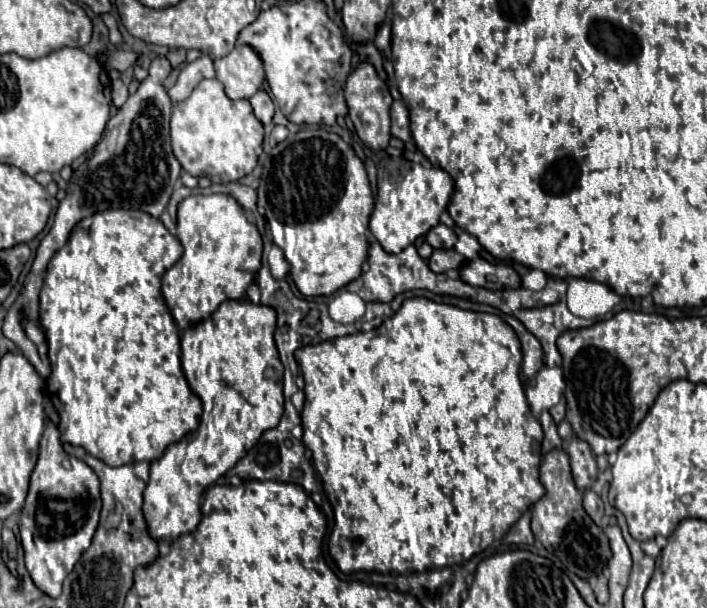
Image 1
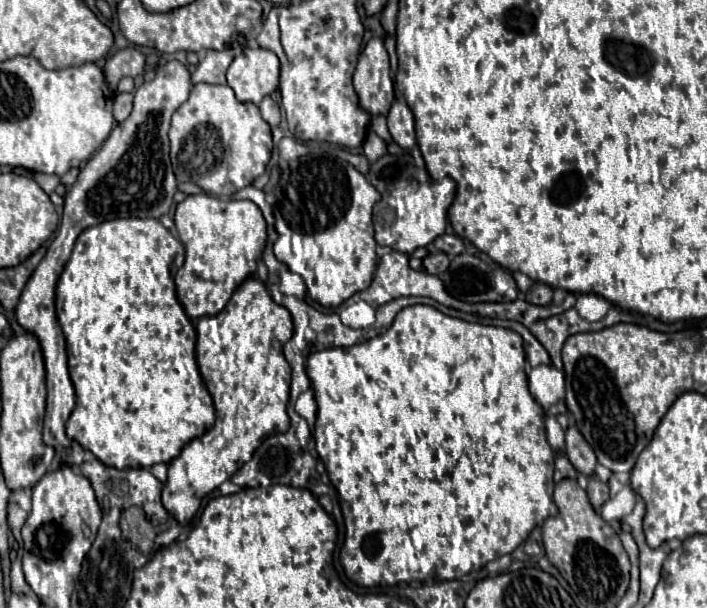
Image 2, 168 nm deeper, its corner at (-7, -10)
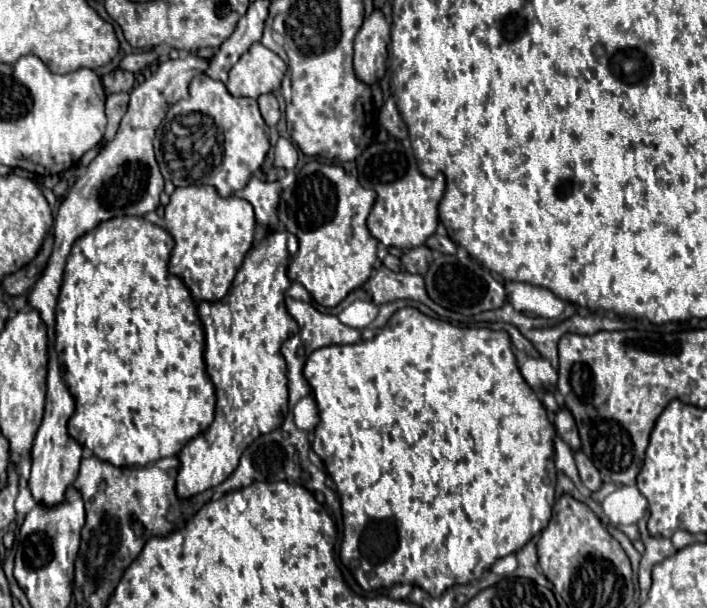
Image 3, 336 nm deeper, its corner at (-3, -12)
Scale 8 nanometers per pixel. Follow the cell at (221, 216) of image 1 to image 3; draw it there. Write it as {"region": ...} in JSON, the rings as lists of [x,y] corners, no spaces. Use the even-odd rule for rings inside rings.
{"region":[[[179,186],[165,206],[165,224],[175,240],[169,272],[181,276],[195,300],[221,300],[253,244],[255,214],[247,200],[221,198],[211,186]]]}

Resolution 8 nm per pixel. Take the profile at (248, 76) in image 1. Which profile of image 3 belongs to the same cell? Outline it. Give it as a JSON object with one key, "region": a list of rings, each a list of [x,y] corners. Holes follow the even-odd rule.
{"region":[[[255,42],[229,70],[227,90],[233,96],[259,98],[281,86],[285,70],[285,62],[275,52],[265,48],[261,42]]]}

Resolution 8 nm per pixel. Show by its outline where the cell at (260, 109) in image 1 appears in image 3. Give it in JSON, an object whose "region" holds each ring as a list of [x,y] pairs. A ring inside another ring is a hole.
{"region":[[[263,94],[259,96],[259,110],[261,110],[261,116],[263,120],[269,124],[269,126],[275,126],[279,122],[279,102],[275,98],[275,94]]]}

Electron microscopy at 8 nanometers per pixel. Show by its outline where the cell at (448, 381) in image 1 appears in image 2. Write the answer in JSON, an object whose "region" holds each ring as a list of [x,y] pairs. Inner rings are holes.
{"region":[[[407,306],[407,308],[403,308],[403,310],[401,310],[401,312],[399,312],[399,314],[397,314],[397,316],[395,316],[395,320],[393,320],[393,324],[391,324],[391,328],[389,328],[389,330],[387,330],[387,332],[383,332],[383,334],[379,334],[379,336],[377,336],[377,338],[371,338],[371,340],[367,340],[367,342],[361,342],[361,344],[355,344],[355,346],[349,346],[349,348],[327,348],[327,350],[321,350],[321,352],[315,352],[315,354],[311,354],[311,356],[309,356],[309,360],[307,360],[307,376],[309,376],[309,380],[311,380],[311,388],[313,388],[313,392],[315,392],[315,402],[317,402],[317,420],[315,420],[315,426],[313,426],[313,436],[315,436],[315,442],[317,442],[317,446],[315,446],[315,448],[317,448],[317,452],[319,452],[319,458],[321,458],[321,460],[323,460],[323,464],[325,464],[325,468],[327,468],[327,474],[329,474],[329,480],[331,480],[331,484],[333,484],[333,486],[335,486],[335,490],[337,490],[337,486],[339,486],[339,492],[337,492],[337,494],[339,494],[339,502],[341,502],[341,512],[343,512],[343,520],[345,520],[345,542],[343,542],[343,548],[341,548],[341,554],[339,554],[339,560],[341,560],[341,564],[343,564],[343,568],[345,568],[345,574],[347,574],[347,578],[349,578],[349,580],[353,580],[353,582],[355,582],[355,584],[359,584],[359,586],[385,586],[385,584],[389,584],[389,586],[393,586],[393,584],[401,584],[401,582],[411,582],[411,580],[429,580],[429,578],[443,578],[443,580],[455,580],[455,578],[461,578],[461,576],[465,576],[465,574],[469,574],[469,572],[471,572],[471,570],[479,570],[479,568],[481,568],[481,566],[485,566],[485,564],[487,564],[487,562],[491,562],[491,560],[495,560],[495,558],[499,558],[499,556],[503,556],[503,554],[511,554],[511,552],[513,552],[513,550],[515,550],[515,548],[517,548],[517,546],[519,546],[519,544],[521,544],[521,542],[525,542],[525,538],[527,538],[527,536],[529,536],[529,532],[531,532],[531,530],[533,530],[533,528],[535,528],[535,526],[537,526],[537,524],[541,524],[541,522],[543,522],[543,520],[545,520],[545,518],[549,518],[549,516],[553,516],[553,514],[555,514],[555,512],[557,512],[557,506],[555,506],[555,504],[553,504],[553,498],[551,498],[551,488],[549,488],[549,486],[551,486],[551,484],[553,484],[553,482],[551,482],[551,480],[553,480],[553,470],[555,470],[555,452],[553,452],[553,448],[551,448],[551,446],[549,446],[549,442],[547,442],[547,438],[545,438],[545,422],[543,422],[543,416],[545,416],[545,410],[543,410],[543,408],[541,408],[541,406],[539,406],[539,404],[537,404],[537,402],[535,402],[535,398],[531,398],[531,392],[529,392],[529,386],[527,386],[527,374],[525,374],[525,350],[523,350],[523,338],[521,338],[521,336],[519,336],[519,334],[517,334],[517,332],[513,332],[513,330],[507,330],[507,328],[497,328],[497,326],[483,326],[483,324],[473,324],[473,322],[465,322],[465,320],[459,320],[459,318],[451,318],[451,316],[445,316],[445,314],[441,314],[441,312],[439,312],[439,310],[437,310],[437,308],[433,308],[433,306]]]}

